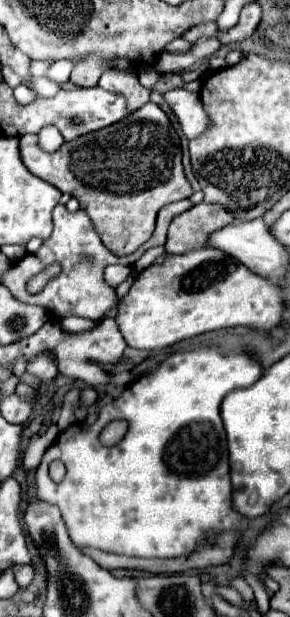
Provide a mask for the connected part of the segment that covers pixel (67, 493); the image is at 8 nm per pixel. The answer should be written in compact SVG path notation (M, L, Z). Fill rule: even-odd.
M214 345L170 355L156 373L126 385L118 399L104 405L94 425L74 423L58 435L42 457L34 485L28 485L28 505L34 501L56 505L74 545L128 557L184 557L194 553L196 547L206 541L210 531L242 531L246 517L238 515L232 505L232 483L220 403L230 391L254 385L260 375L262 367L246 353L222 355ZM112 421L126 421L128 431L118 445L104 447L98 435L102 427ZM54 459L60 459L66 465L66 477L60 483L54 483L48 477L48 463Z

